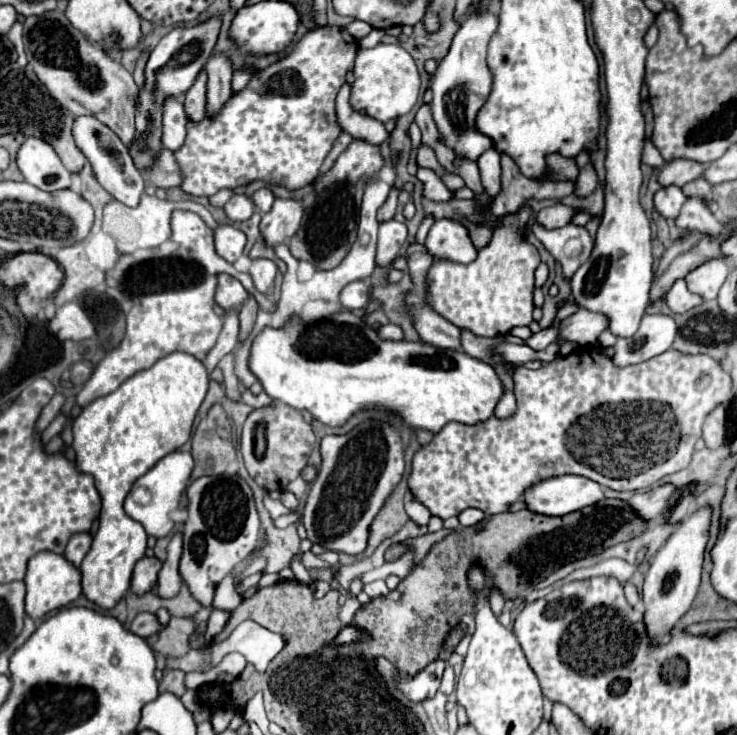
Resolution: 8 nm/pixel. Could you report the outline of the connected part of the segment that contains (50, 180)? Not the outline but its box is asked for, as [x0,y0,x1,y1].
[16,137,70,191]

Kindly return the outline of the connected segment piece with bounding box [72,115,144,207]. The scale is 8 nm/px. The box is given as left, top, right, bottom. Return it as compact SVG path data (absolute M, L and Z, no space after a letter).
M82 115L76 117L74 127L72 127L74 139L78 149L86 155L86 159L90 161L94 175L98 179L98 183L120 203L128 205L128 207L136 207L140 205L140 197L144 193L144 177L140 175L140 171L134 167L126 145L116 137L116 133L112 129L108 129L104 123L96 121L96 117L92 115Z

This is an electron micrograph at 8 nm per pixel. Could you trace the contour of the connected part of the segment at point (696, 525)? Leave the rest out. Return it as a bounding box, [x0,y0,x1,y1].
[642,509,710,645]

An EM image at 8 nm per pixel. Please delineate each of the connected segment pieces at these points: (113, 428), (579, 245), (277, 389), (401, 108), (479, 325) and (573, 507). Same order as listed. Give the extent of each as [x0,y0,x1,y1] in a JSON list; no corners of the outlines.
[[72,353,208,609],[532,223,594,281],[250,311,504,433],[350,45,420,121],[424,207,540,337],[522,475,604,517]]

